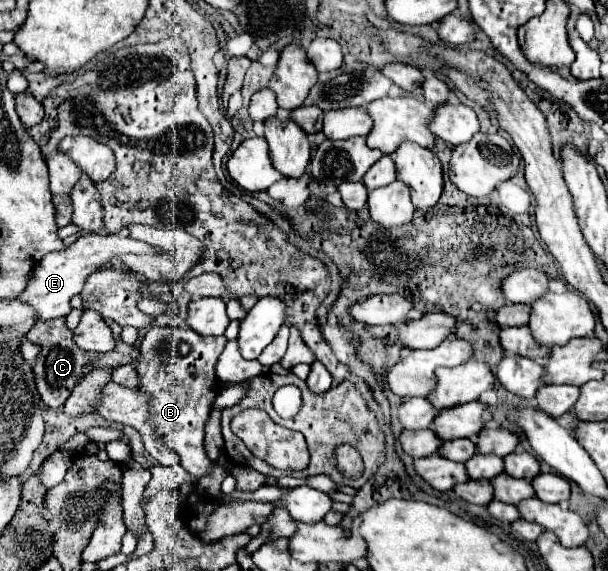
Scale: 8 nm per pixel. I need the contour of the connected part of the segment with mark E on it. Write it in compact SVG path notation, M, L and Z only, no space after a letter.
M84 234L68 248L64 248L60 252L46 254L34 266L28 286L18 296L18 300L36 310L36 322L46 322L46 320L54 320L60 316L68 316L70 314L70 298L82 292L86 276L96 272L98 268L106 266L108 262L114 262L116 256L124 254L124 252L154 254L156 250L152 246L146 246L144 242L128 238L126 234Z

